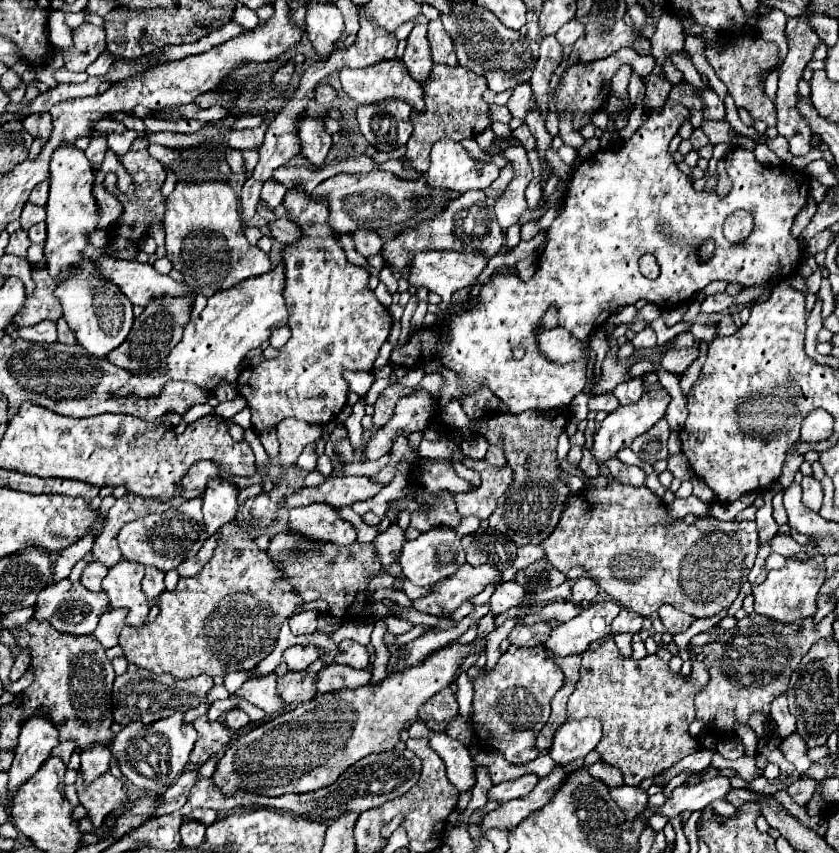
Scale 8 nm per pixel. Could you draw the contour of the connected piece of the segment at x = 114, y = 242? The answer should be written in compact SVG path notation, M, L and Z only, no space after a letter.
M139 137L137 141L133 141L131 149L125 153L125 155L119 155L119 161L121 165L125 167L125 171L131 175L133 179L133 185L135 185L135 191L131 195L127 193L121 193L117 189L117 175L115 173L107 173L105 175L105 181L103 181L103 187L121 201L123 205L123 213L121 217L117 217L109 229L107 229L107 239L109 239L109 247L113 247L115 251L115 257L117 259L135 259L137 251L139 251L139 243L149 235L149 231L157 225L157 223L163 223L163 213L165 213L165 197L161 193L161 187L163 187L163 181L165 181L165 167L153 159L149 153L147 153L147 147L149 147L149 141Z

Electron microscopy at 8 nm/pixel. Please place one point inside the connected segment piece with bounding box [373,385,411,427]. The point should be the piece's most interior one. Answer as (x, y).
(388, 397)

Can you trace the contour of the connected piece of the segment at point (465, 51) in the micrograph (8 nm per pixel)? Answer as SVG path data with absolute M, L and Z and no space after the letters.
M475 1L453 3L453 11L449 15L441 15L441 21L455 43L459 65L471 69L473 73L481 73L487 79L491 91L501 93L515 89L517 85L531 79L539 57L539 43L529 37L521 37L519 31L503 27L495 15L483 11L483 7L475 7Z

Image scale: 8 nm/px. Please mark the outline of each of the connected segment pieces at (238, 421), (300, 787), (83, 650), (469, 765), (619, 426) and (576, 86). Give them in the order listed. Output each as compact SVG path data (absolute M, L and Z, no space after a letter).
M247 406L242 411L231 417L231 421L233 421L235 425L243 427L243 429L249 429L251 427L251 416L250 408Z
M477 639L471 645L459 645L451 643L451 647L443 647L443 651L437 651L427 659L427 663L421 663L419 667L411 667L411 671L401 671L399 675L389 675L381 685L373 687L359 687L355 691L339 691L331 695L317 695L315 699L297 705L293 711L285 711L283 715L277 715L273 721L263 723L261 727L251 729L243 737L235 739L225 755L219 759L217 769L213 773L213 785L221 789L225 797L235 795L239 789L251 791L257 795L267 797L279 797L285 793L309 793L323 787L329 787L339 779L339 775L357 763L359 759L371 755L389 751L399 741L399 733L403 729L403 723L407 719L417 717L417 709L431 699L435 693L445 689L451 679L455 677L459 665L469 653L477 653L477 649L485 649L485 641Z
M29 619L25 627L13 627L11 635L15 637L17 645L21 649L29 649L31 655L31 669L35 671L33 683L19 693L21 703L21 723L25 723L31 715L45 715L57 729L59 729L59 741L73 741L77 749L87 749L93 743L111 745L115 739L115 733L111 731L113 725L113 713L111 713L111 687L115 681L115 671L111 661L105 655L103 645L93 635L69 635L59 633L51 627L51 623Z
M417 721L411 729L409 729L411 737L423 737L427 735L431 749L443 759L445 769L447 769L447 779L449 783L457 789L457 791L471 791L475 787L475 765L473 759L469 755L469 749L451 739L445 733L433 733L427 731L427 727L423 727L423 721Z
M653 389L653 391L647 391L637 403L619 407L617 411L609 413L605 417L605 421L601 423L599 433L595 433L595 439L593 439L593 451L591 453L593 453L595 461L601 463L601 461L605 461L609 457L615 457L619 449L629 447L633 443L633 439L637 439L639 435L649 431L659 419L663 419L669 401L671 401L671 395L665 389Z
M621 49L615 55L611 55L611 59L601 59L601 63L579 63L579 67L569 67L561 75L561 81L557 85L557 95L555 95L557 111L559 113L571 111L573 117L575 117L575 129L581 129L583 125L591 123L589 113L595 113L595 111L599 111L599 107L603 107L603 103L607 101L607 95L611 91L609 89L611 87L611 77L623 63L637 69L637 73L645 73L645 77L651 75L651 71L655 69L655 57L653 55L641 57L631 49Z

